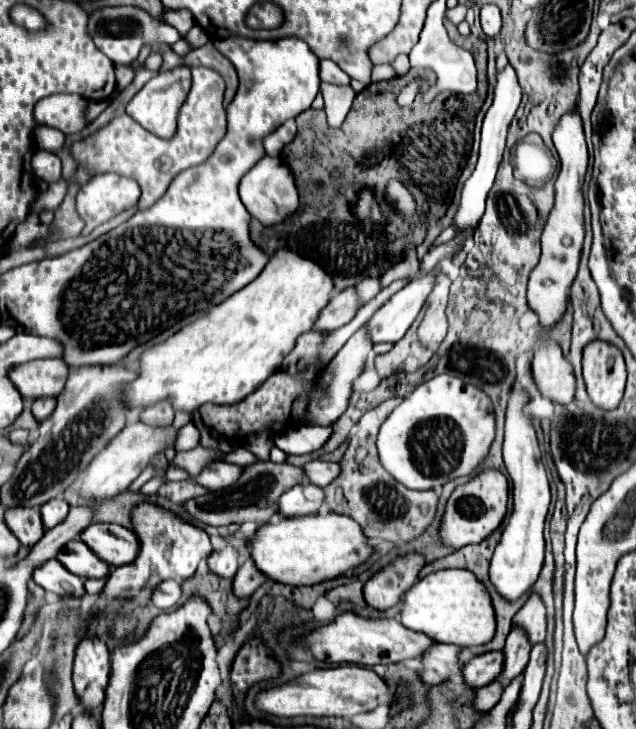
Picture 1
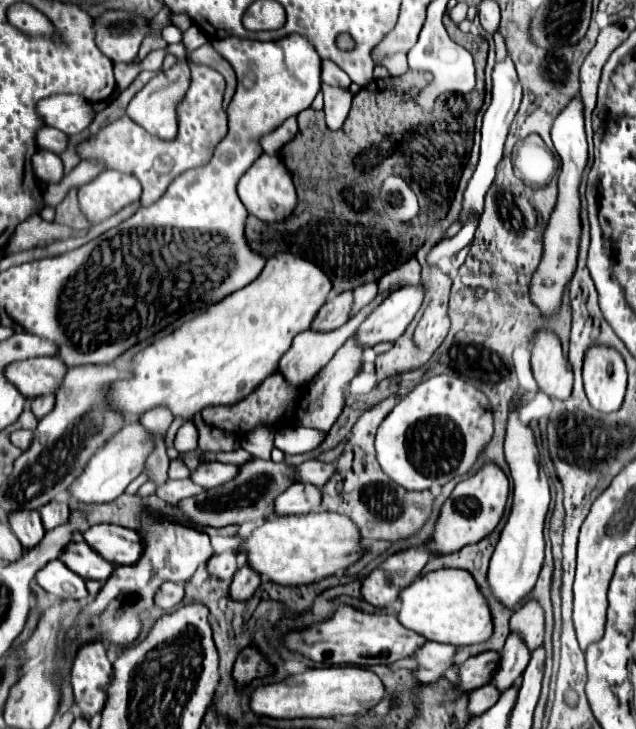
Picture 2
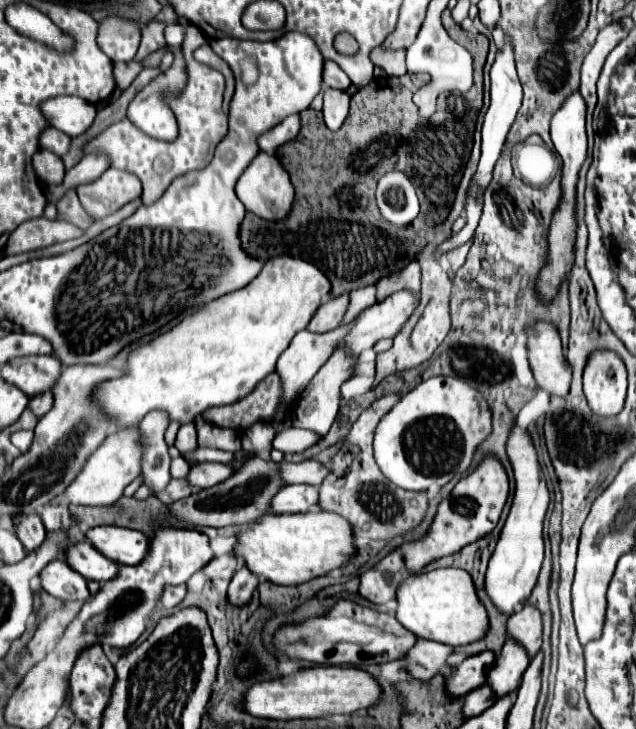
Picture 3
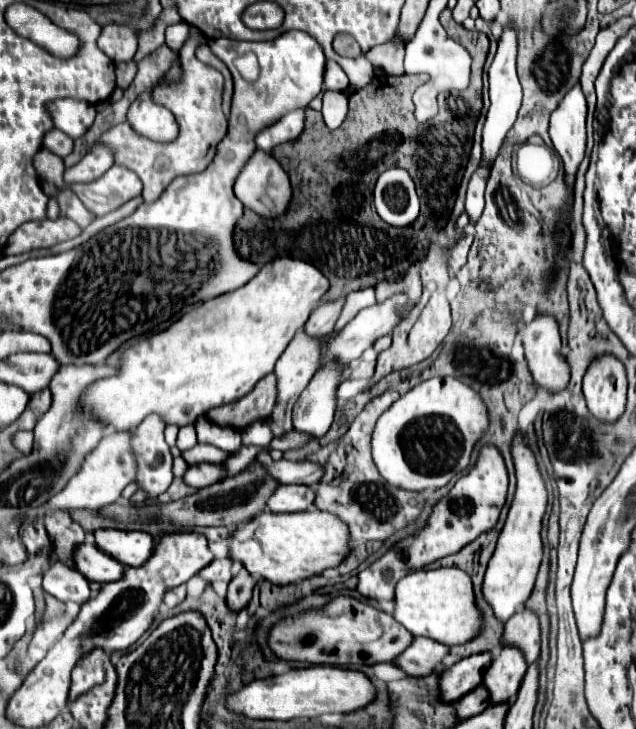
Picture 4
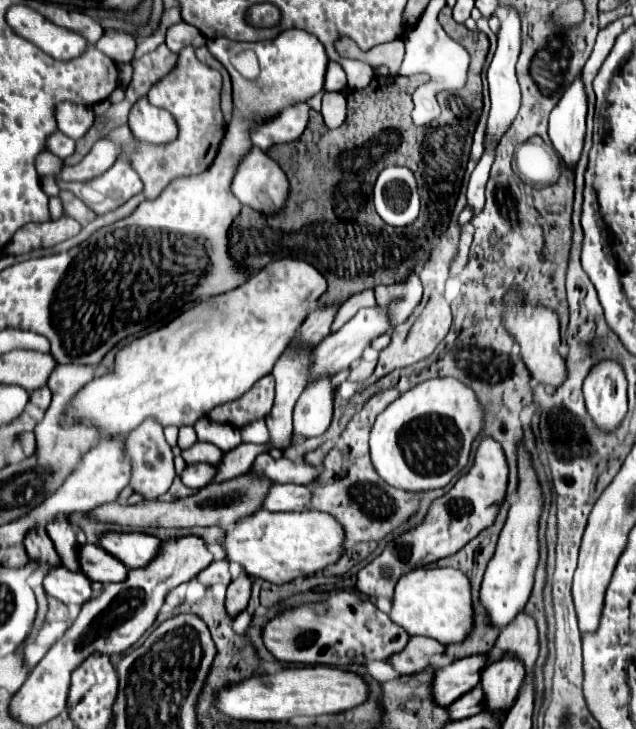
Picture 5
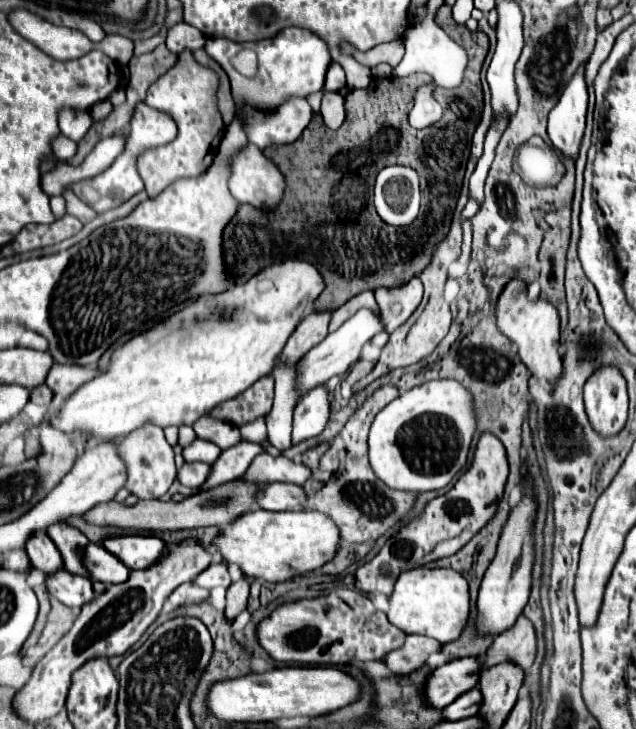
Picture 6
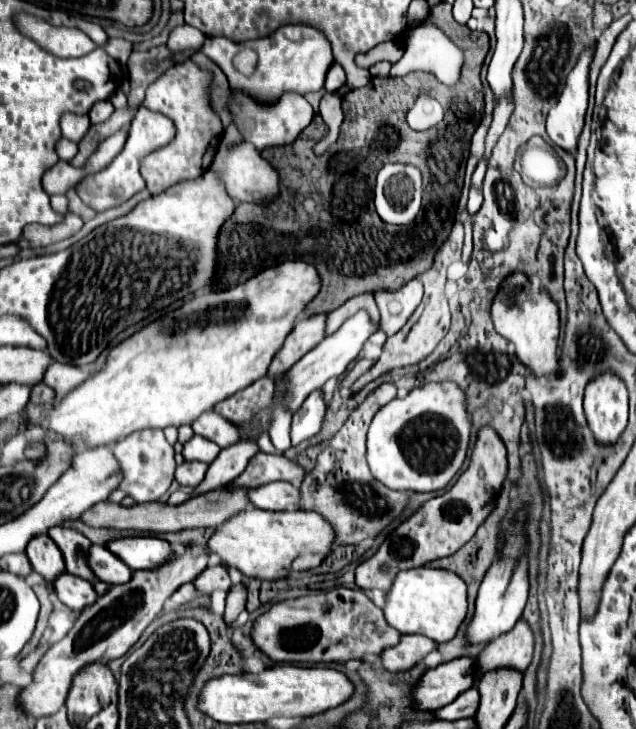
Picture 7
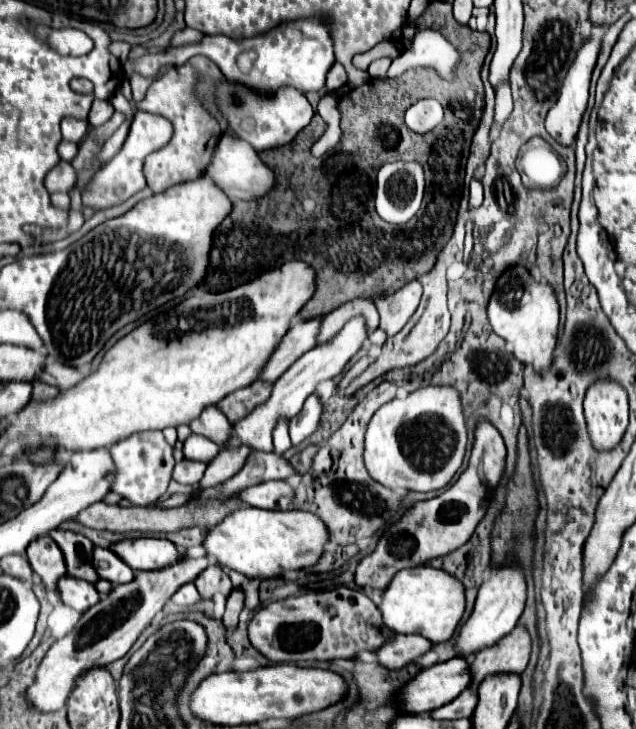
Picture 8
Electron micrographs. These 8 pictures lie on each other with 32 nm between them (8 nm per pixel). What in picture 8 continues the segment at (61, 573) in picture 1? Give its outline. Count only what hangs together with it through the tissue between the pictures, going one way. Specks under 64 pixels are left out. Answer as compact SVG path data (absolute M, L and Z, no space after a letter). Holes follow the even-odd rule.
M64 576L60 582L60 600L68 606L72 606L74 610L78 610L80 614L84 614L90 606L98 604L100 594L96 590L94 584L88 584L86 580L76 580L72 576Z

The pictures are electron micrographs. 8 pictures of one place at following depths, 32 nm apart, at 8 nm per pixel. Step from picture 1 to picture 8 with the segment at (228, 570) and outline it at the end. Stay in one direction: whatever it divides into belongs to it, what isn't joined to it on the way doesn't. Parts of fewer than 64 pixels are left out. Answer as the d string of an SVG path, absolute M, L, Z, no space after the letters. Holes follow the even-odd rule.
M210 564L204 572L200 572L200 576L194 580L198 592L202 594L202 598L208 598L212 600L214 594L224 594L224 596L230 596L230 592L234 590L228 574L216 566L216 564Z

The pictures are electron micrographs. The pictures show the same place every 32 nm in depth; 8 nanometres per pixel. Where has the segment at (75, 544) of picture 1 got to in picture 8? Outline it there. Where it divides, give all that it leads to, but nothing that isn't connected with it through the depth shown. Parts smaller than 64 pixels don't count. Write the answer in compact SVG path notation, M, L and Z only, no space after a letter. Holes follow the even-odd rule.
M94 548L94 566L100 578L112 582L112 584L126 584L134 580L134 570L120 560L112 550L106 548Z

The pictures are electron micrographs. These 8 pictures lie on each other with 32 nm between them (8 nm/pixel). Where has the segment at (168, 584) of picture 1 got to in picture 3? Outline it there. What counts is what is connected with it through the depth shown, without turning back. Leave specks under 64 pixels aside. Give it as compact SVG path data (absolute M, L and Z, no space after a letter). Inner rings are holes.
M180 584L180 586L168 586L160 598L160 602L166 606L166 608L174 608L178 606L186 596L186 584Z

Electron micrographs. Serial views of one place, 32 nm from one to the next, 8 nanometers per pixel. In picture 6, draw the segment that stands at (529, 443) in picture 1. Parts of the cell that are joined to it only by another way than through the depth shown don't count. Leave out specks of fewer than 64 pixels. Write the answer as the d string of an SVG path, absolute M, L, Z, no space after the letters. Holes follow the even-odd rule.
M524 482L524 496L512 508L506 526L502 528L502 536L498 542L498 552L492 564L488 566L484 580L478 592L478 616L476 616L476 636L496 636L506 628L512 628L518 620L520 612L524 610L528 596L530 596L530 574L532 574L532 560L534 560L534 540L532 540L532 522L536 512L536 500L530 488L530 482Z

